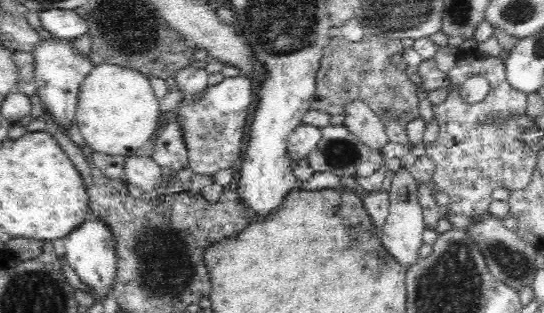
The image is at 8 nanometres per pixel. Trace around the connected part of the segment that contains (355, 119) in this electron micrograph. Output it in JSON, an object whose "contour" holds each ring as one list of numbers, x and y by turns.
{"contour":[[353,101,348,104,344,114,343,125,371,149,381,152,390,142,382,120,364,102]]}

